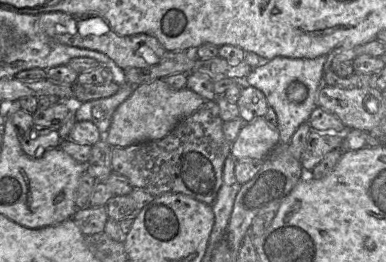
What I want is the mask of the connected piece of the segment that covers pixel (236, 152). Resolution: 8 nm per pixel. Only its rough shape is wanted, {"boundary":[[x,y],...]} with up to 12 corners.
{"boundary":[[259,117],[231,145],[236,160],[263,160],[279,143],[278,128]]}

